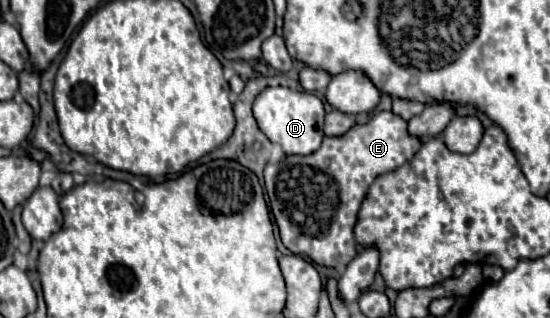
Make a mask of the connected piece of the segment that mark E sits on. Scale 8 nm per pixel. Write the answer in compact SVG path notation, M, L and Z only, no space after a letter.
M380 111L366 123L354 123L346 135L324 137L322 147L312 155L288 155L278 165L268 163L264 169L266 191L282 243L316 265L350 263L356 257L354 225L368 187L376 177L408 163L420 147L422 139L414 139L406 131L406 121L400 115Z

